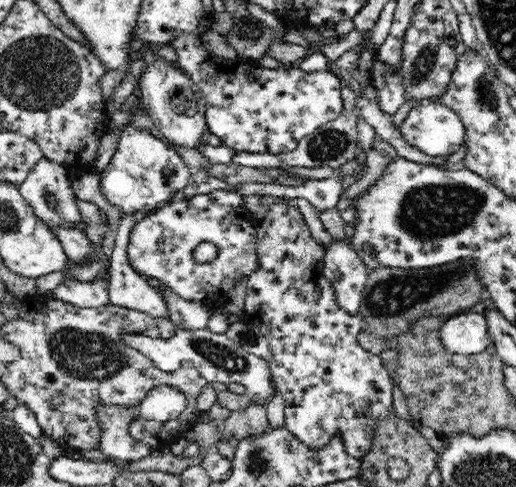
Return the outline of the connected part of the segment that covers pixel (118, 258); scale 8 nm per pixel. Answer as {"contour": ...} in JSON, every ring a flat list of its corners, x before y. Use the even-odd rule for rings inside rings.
{"contour":[[140,210,134,213,129,213,122,216,119,221,119,229,116,231,116,245,112,251,112,255,104,270,104,275,107,278,109,290,109,303,118,307,127,307,142,311,155,318,168,318,169,311,166,302,162,299,158,290,150,286,144,277,132,270,132,266,128,263,127,245,129,243,130,231,136,226,136,223,145,219,150,213,150,210]]}

